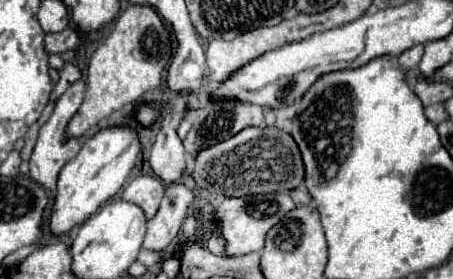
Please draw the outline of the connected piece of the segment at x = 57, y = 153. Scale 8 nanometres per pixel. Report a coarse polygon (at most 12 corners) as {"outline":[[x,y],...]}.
{"outline":[[78,81],[40,127],[30,177],[56,191],[56,179],[82,147],[66,125],[84,99]]}

